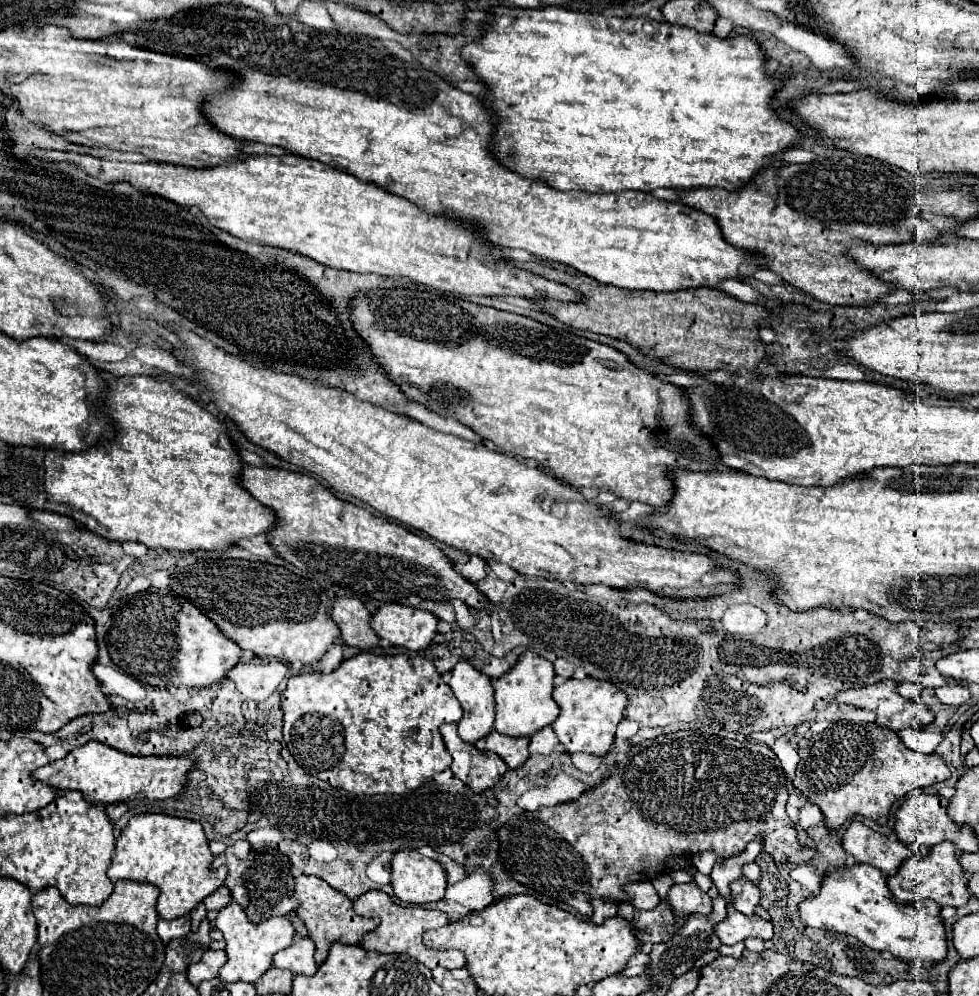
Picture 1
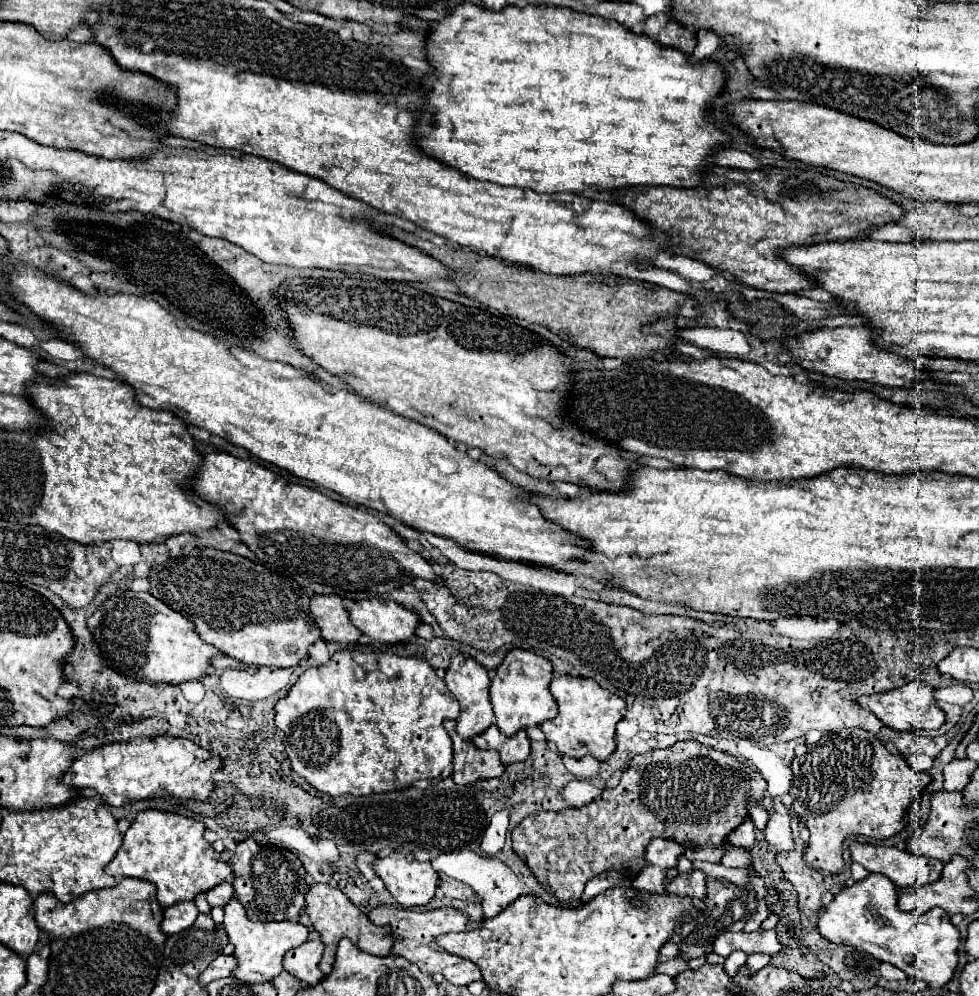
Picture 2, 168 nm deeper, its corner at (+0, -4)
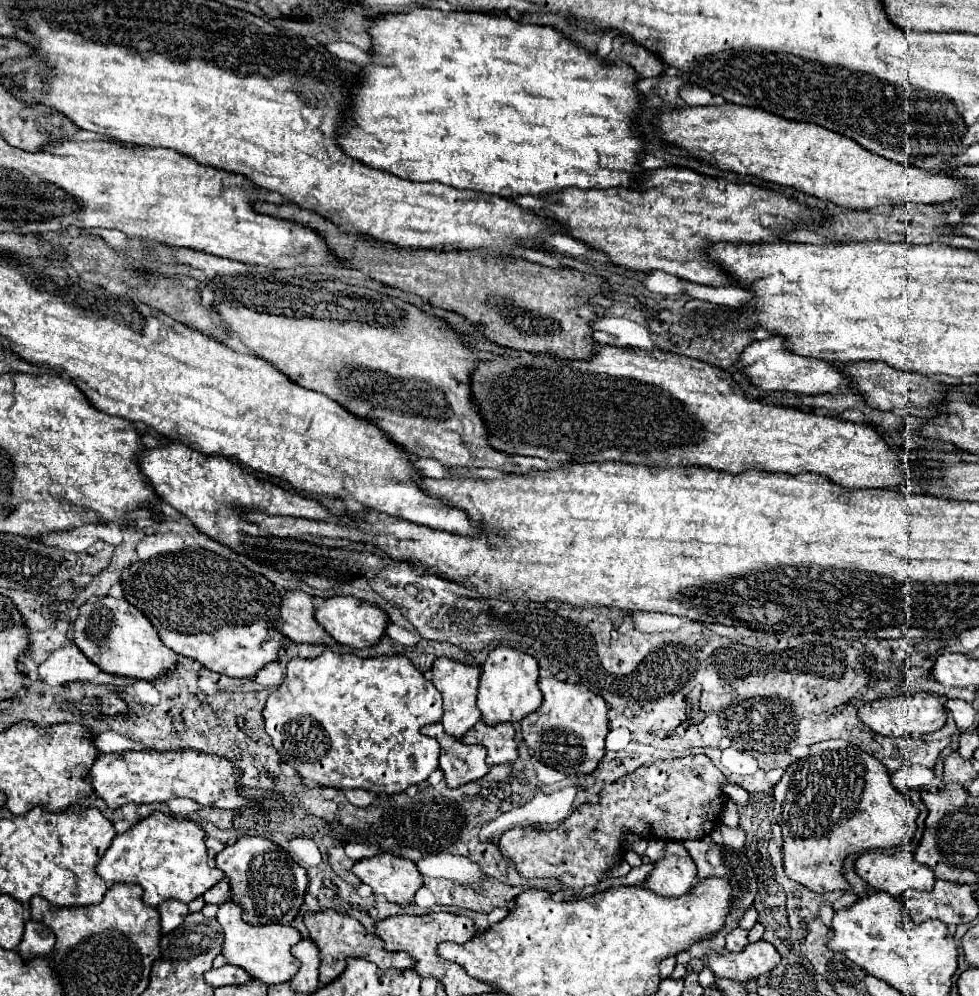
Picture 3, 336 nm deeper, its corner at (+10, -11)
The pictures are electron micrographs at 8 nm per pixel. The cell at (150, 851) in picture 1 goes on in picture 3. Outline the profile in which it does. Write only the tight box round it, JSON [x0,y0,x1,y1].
[96,812,224,908]

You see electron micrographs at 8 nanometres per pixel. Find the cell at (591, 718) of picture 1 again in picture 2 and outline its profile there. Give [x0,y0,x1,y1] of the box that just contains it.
[540,677,626,761]

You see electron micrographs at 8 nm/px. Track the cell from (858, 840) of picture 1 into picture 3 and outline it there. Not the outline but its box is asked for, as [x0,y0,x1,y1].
[854,852,936,898]

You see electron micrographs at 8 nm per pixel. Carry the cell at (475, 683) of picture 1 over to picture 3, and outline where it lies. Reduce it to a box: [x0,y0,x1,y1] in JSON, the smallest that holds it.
[432,658,480,738]

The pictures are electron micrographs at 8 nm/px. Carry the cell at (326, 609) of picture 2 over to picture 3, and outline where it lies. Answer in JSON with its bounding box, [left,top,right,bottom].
[276,592,332,644]

